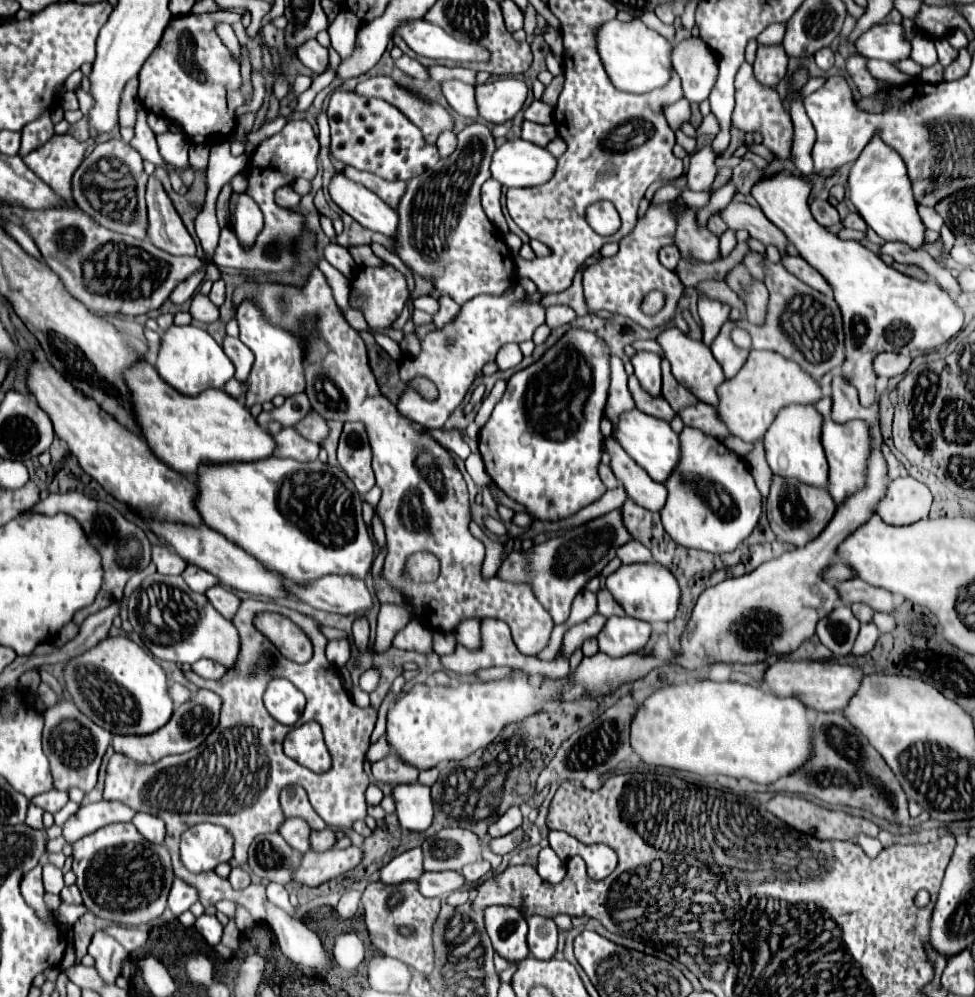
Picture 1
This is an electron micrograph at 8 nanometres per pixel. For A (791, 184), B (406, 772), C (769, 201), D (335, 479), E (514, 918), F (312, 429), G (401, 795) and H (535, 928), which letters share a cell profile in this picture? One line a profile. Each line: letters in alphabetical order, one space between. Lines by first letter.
A C
B
D
E
F
G
H

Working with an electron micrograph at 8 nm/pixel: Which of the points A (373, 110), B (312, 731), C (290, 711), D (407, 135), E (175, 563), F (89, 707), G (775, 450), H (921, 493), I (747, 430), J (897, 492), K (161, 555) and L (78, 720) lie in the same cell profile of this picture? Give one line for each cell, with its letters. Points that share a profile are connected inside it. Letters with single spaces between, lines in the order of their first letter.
A D
B
C
E K
F
G
H J
I
L

